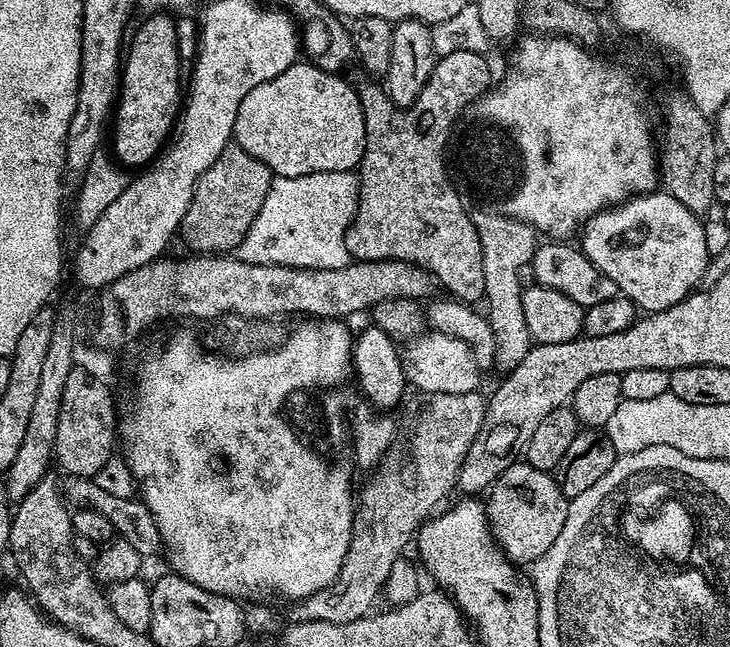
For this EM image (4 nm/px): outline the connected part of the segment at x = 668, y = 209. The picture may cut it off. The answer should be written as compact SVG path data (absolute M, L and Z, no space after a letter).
M667 190L634 196L623 204L590 217L582 229L578 247L602 275L614 282L617 293L629 296L644 314L666 310L697 291L710 259L706 250L704 220L697 213L686 210L686 206L682 206L682 202L678 202L678 198L671 196Z

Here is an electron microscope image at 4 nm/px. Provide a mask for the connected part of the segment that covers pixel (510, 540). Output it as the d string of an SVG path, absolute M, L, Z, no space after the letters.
M517 462L502 470L487 496L486 511L492 537L505 556L517 566L530 566L542 558L565 525L569 497L562 494L552 472L543 472L527 462Z

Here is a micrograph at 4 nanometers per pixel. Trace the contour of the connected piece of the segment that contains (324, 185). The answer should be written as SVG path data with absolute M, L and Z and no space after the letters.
M355 171L315 172L298 178L273 176L266 202L254 218L254 226L246 230L246 238L234 249L235 255L251 264L277 264L287 268L343 268L350 257L344 238L346 230L356 216L356 203L360 200L360 178Z

